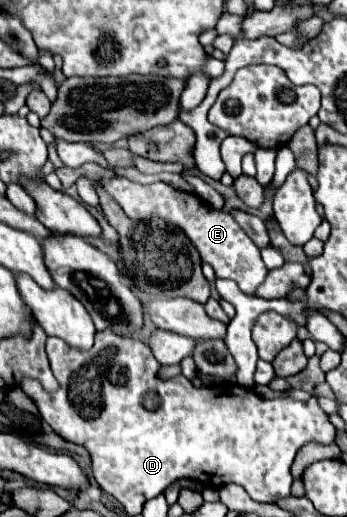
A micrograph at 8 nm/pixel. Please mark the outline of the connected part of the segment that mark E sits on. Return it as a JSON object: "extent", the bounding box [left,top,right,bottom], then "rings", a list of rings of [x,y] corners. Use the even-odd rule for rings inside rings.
{"extent":[77,176,269,296],"rings":[[[81,176],[77,180],[77,190],[79,190],[81,200],[89,206],[99,204],[95,186],[101,186],[105,192],[109,192],[111,198],[115,202],[119,202],[119,206],[125,210],[125,214],[135,222],[161,218],[161,220],[167,220],[167,224],[175,224],[191,240],[191,244],[195,244],[201,260],[213,266],[217,278],[235,280],[237,286],[247,296],[255,296],[255,290],[267,278],[269,270],[265,268],[265,264],[261,260],[261,250],[249,240],[249,236],[239,228],[239,224],[231,218],[231,214],[211,208],[211,204],[201,200],[195,192],[175,190],[173,186],[169,186],[165,182],[155,182],[155,184],[145,186],[145,184],[131,182],[123,176],[115,176],[109,180],[95,180],[95,178]]]}

